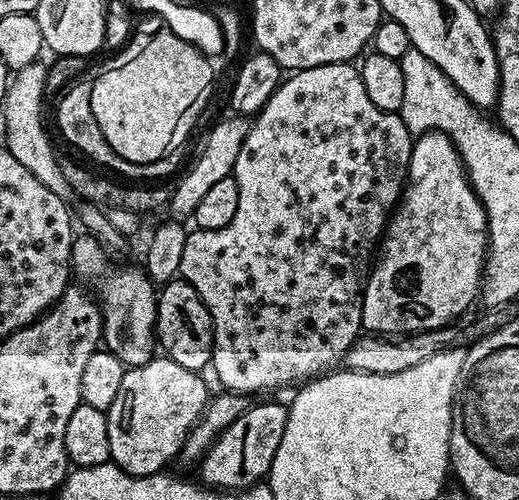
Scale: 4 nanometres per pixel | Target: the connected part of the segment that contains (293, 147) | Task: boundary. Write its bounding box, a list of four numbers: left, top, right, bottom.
[179,63,413,394]

